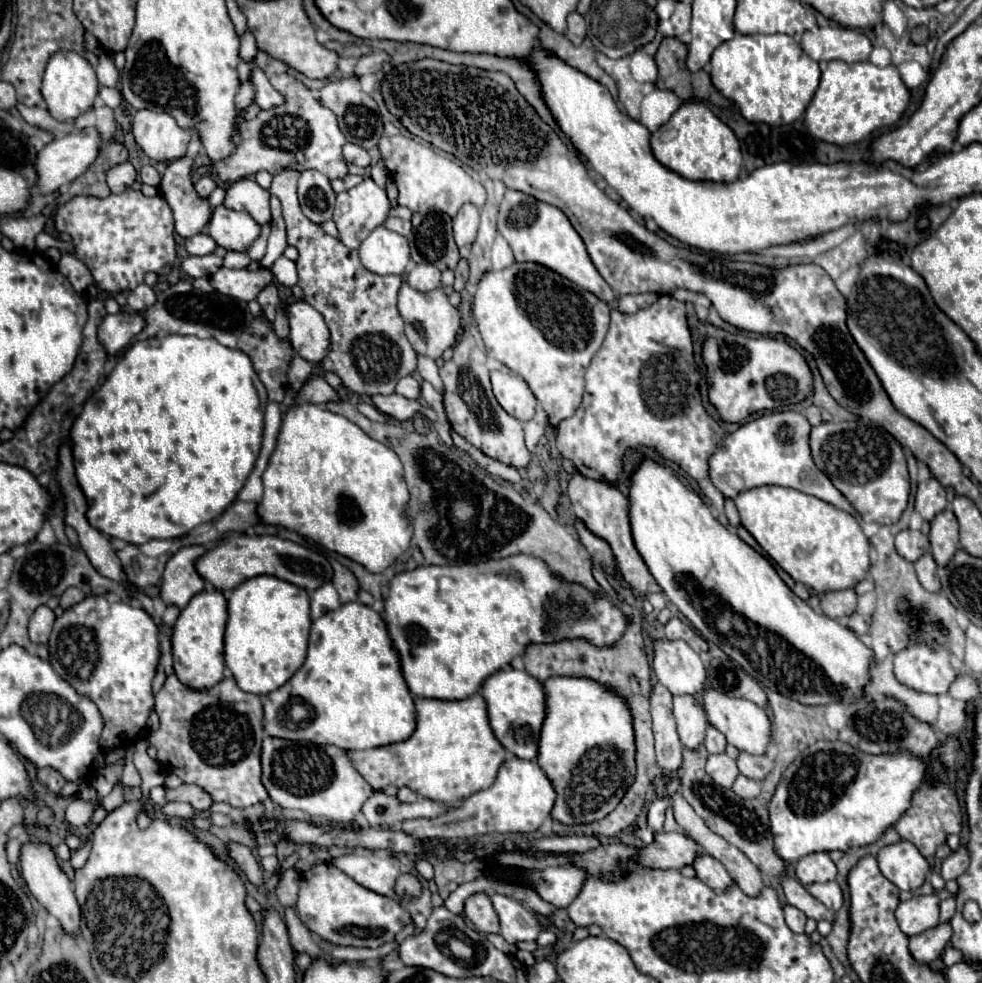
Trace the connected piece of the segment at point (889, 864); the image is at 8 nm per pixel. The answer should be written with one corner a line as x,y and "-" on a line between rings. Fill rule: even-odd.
899,841
883,847
877,853
881,873
901,891
917,891
929,871
929,863
909,841

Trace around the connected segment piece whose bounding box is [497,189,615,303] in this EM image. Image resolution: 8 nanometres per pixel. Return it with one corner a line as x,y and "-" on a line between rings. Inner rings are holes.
507,189
501,209
499,209
497,227
499,227
499,233
509,241
509,245
515,253
515,261
519,261
519,263
533,261
533,263
545,265
545,267
557,271
559,275
563,275
565,279
571,279
579,287
595,293
599,299
603,299
607,303
615,301
615,293
611,291
611,287
605,283
605,279
599,275
599,271
591,263
579,233
573,229
573,225
569,223
569,219
565,217
565,213
561,209
557,209
549,203
537,201
521,191

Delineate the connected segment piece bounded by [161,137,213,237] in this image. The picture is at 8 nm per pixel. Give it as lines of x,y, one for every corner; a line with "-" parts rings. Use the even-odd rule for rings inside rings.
193,137
191,143
189,143
189,149
187,149
187,155
181,157
179,161
171,163
163,175
163,181
161,181
161,191
163,191
163,197
167,199
171,211
173,211
173,219
175,219
175,231
181,235
181,237
191,237
191,235
197,235
205,229
209,217
211,217
211,205
207,203
207,199
201,199
195,195
193,191
193,183
191,183
191,171
193,171
193,161
195,157
199,155
201,151
201,139
199,137

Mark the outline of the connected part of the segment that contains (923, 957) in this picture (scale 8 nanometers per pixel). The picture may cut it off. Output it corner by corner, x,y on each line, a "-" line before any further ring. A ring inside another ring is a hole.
941,923
935,929
929,929
921,935
909,937
909,951
917,963
929,965
941,957
949,939
951,939
951,925

